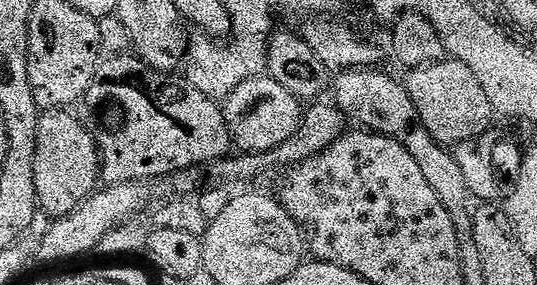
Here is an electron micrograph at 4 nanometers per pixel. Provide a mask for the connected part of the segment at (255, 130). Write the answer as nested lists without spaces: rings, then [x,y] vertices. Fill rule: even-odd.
[[[262,74],[235,86],[235,90],[224,97],[223,111],[232,143],[236,147],[238,144],[242,153],[262,152],[279,146],[286,138],[291,138],[291,134],[295,134],[301,125],[303,104],[268,74]]]

